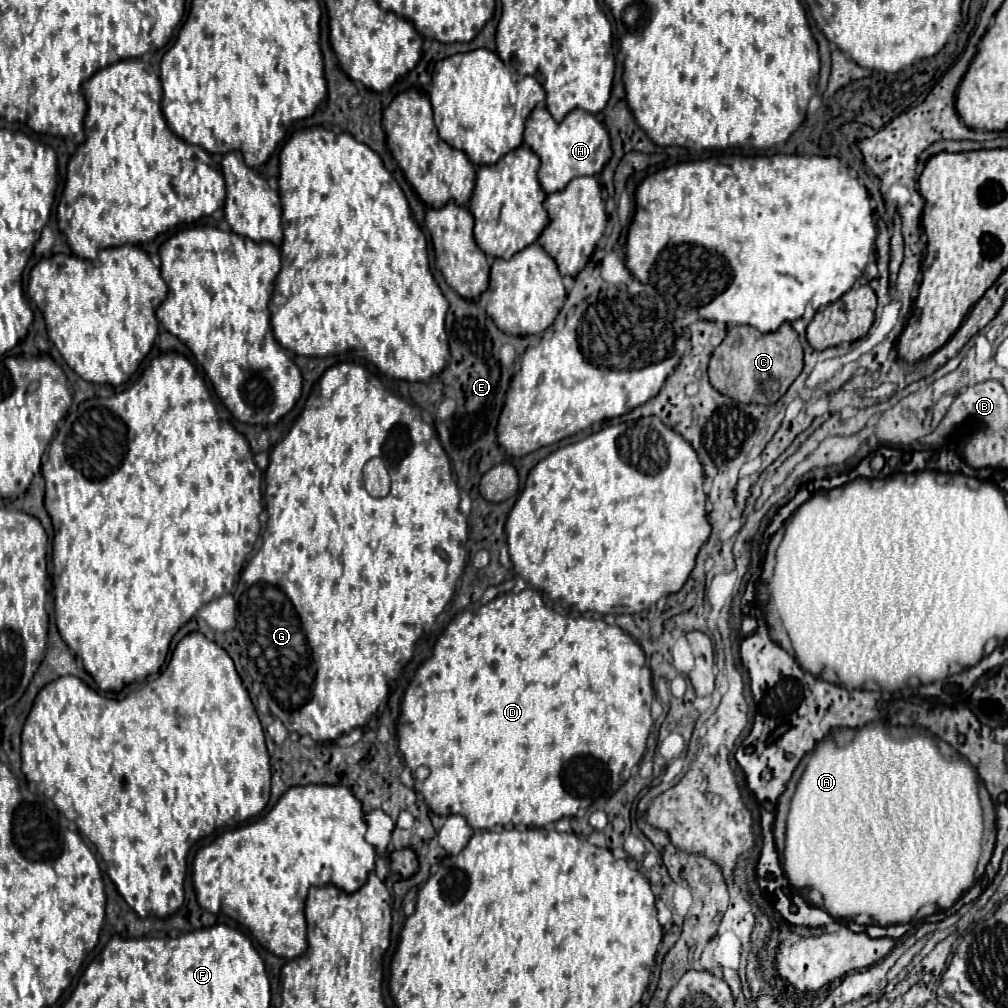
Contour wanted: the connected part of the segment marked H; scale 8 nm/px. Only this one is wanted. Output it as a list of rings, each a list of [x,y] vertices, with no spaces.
[[[537,105],[525,123],[525,135],[523,143],[531,147],[537,157],[541,159],[539,169],[539,183],[545,193],[563,191],[565,185],[579,175],[599,175],[603,165],[611,157],[611,145],[609,145],[609,133],[605,125],[591,113],[583,109],[573,109],[561,123],[557,123],[551,113]]]

